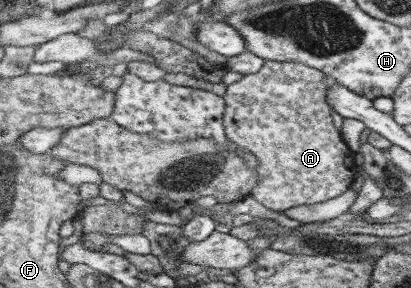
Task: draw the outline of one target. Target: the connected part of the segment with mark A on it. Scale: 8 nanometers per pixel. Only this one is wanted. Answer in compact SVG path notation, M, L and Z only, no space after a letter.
M264 61L256 72L243 75L240 80L226 86L223 95L225 109L221 118L224 136L256 158L257 181L248 195L270 210L324 202L351 188L356 172L354 152L346 147L334 129L330 107L325 101L326 78L324 73L304 64Z

